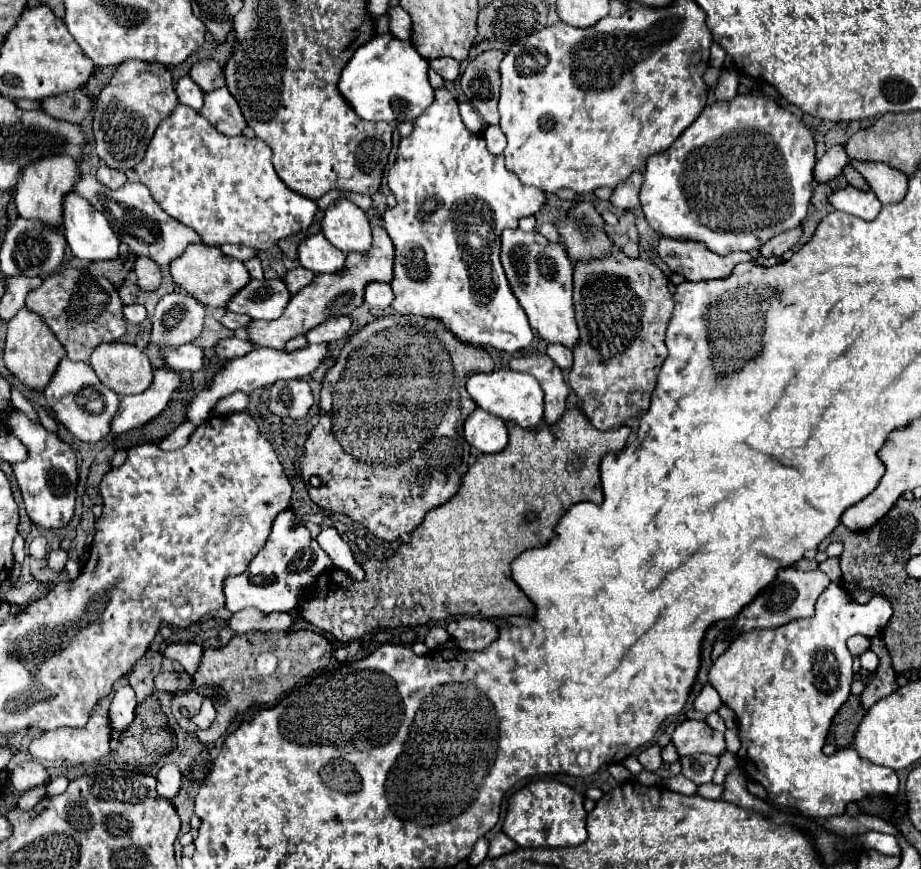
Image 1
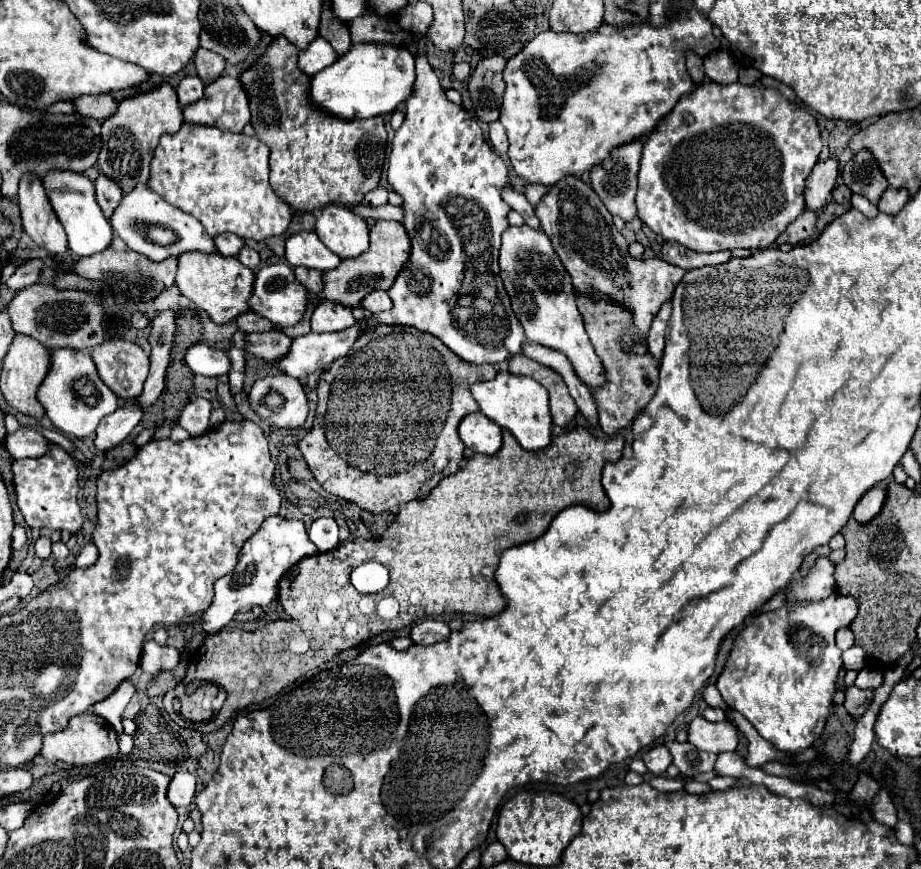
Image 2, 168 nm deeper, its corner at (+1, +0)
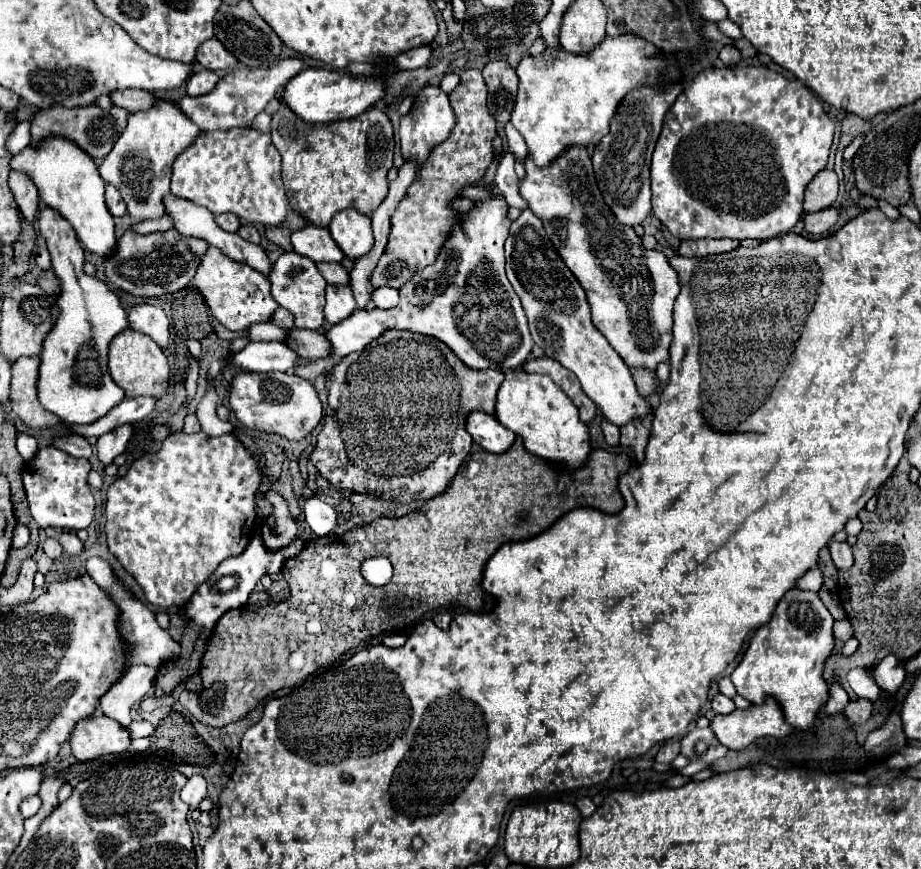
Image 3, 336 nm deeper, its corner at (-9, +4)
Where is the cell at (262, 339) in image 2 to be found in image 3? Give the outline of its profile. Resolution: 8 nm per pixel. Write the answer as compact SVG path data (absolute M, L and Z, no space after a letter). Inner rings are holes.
M289 329L289 347L299 351L299 357L305 361L311 359L325 359L331 353L329 339L319 331L303 331L303 329Z

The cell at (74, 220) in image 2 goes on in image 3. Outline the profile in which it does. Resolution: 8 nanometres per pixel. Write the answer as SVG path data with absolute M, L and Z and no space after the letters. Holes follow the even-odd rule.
M47 137L37 147L27 145L19 155L11 159L11 169L27 173L39 189L41 201L65 217L79 241L101 259L111 257L117 247L115 223L105 207L105 183L97 171L95 161L73 141L65 137Z

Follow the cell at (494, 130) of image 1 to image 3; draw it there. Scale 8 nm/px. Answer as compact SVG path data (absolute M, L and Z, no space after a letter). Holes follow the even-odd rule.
M505 125L505 135L507 135L507 143L509 143L509 151L515 155L515 159L523 161L527 157L527 143L523 139L523 135L511 125Z

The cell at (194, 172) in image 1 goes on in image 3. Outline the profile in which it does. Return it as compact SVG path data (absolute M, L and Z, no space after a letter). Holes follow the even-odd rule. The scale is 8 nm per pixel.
M253 127L205 131L175 159L171 193L207 207L211 213L233 213L243 223L279 225L289 201L281 181L281 155L271 137Z

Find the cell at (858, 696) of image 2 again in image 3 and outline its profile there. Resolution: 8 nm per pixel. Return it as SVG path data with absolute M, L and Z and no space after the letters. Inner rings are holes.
M857 699L857 701L851 701L843 715L847 717L847 721L851 725L863 725L869 717L871 717L871 711L873 711L873 703L867 701L867 699Z

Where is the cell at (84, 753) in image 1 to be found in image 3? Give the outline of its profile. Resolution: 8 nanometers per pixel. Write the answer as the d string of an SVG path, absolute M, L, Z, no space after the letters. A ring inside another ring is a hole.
M107 715L87 717L85 721L79 721L71 733L71 749L79 761L91 761L101 755L121 753L129 747L129 731Z

